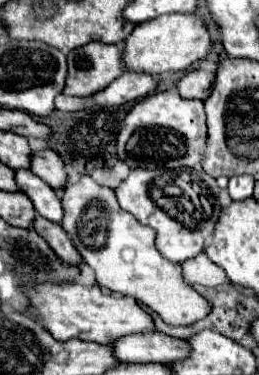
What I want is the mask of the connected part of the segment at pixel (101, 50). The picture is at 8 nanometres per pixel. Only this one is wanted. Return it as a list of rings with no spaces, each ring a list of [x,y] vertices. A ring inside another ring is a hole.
[[[88,43],[68,53],[68,77],[64,95],[90,97],[110,85],[124,71],[122,49],[106,43]]]

